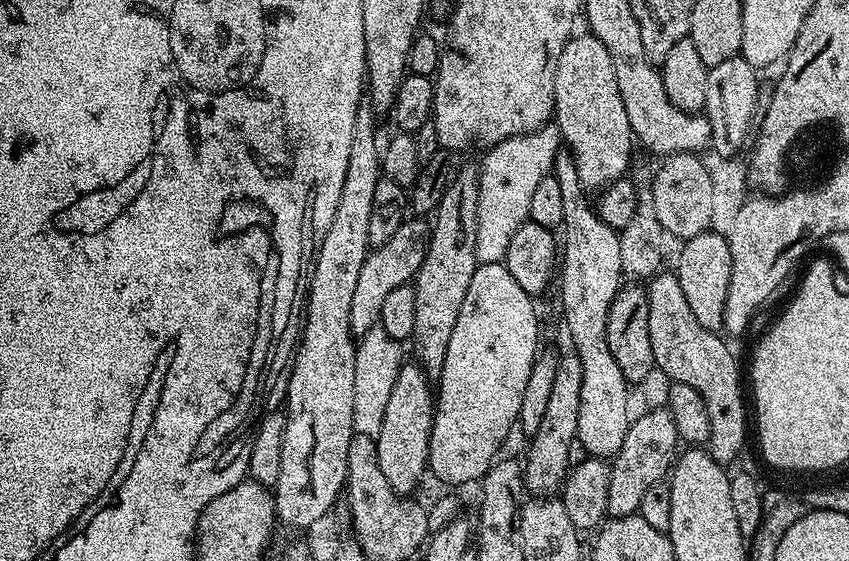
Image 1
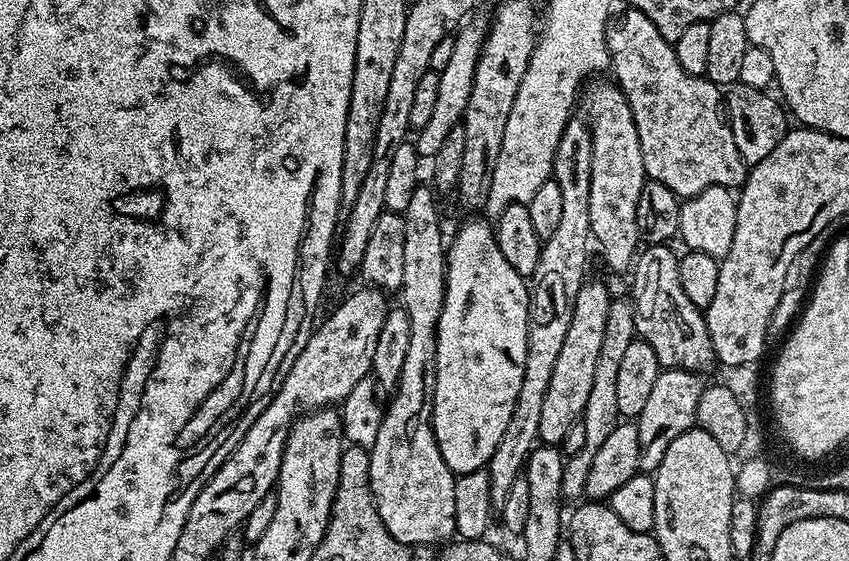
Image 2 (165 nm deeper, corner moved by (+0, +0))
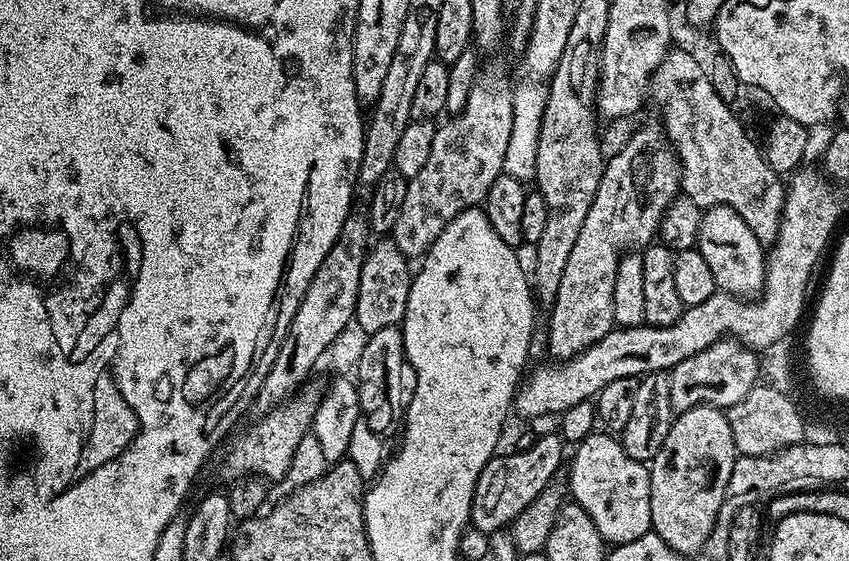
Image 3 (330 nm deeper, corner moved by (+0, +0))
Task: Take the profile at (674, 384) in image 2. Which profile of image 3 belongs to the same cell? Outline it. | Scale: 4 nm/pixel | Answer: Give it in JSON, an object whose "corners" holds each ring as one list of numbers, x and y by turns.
{"corners":[[725,338,714,342,714,346,706,346,706,350,698,350,694,358,678,362,678,366,668,372,673,413,679,414,703,404,727,410,742,402,760,380,760,359,753,349,739,340]]}

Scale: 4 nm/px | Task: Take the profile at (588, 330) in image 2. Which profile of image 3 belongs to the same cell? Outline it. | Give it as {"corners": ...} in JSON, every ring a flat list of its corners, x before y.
{"corners":[[659,123,648,124,645,128,640,128,616,153,607,157,604,165,604,173,598,182,598,194,594,194,594,202,590,202,590,211,586,213,586,218,582,221,582,231,578,233,578,239,574,242,574,247,570,250,570,258,566,258,566,270,562,270,562,282,558,282,558,294,555,302,550,306,552,312,548,316,548,332,546,331,546,352,553,361,563,362,574,358,580,352,585,352,594,342,598,342,607,332,612,331,614,327,614,276,618,274,618,262,623,253,633,250,643,249,645,246,653,243,657,239,660,231,662,218,672,207,673,200,681,195,680,186,680,159,676,157,676,151,669,144,667,136,664,135,663,127]]}

